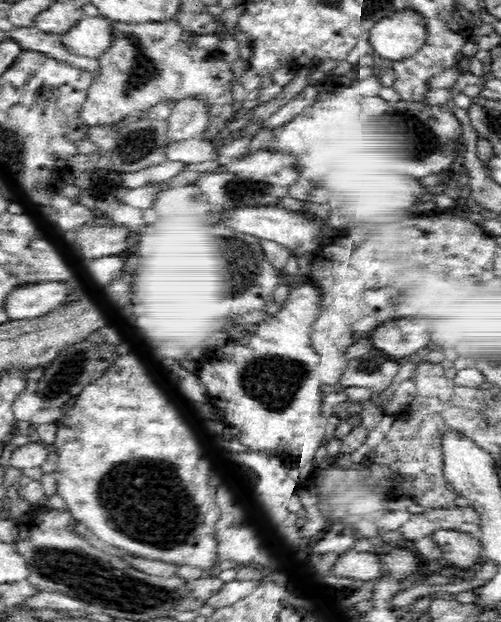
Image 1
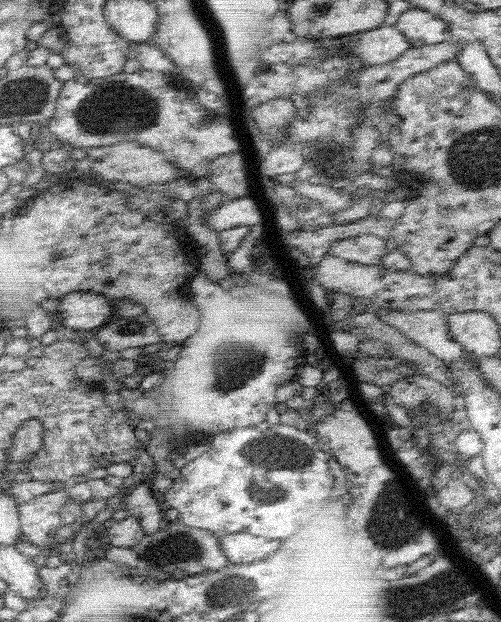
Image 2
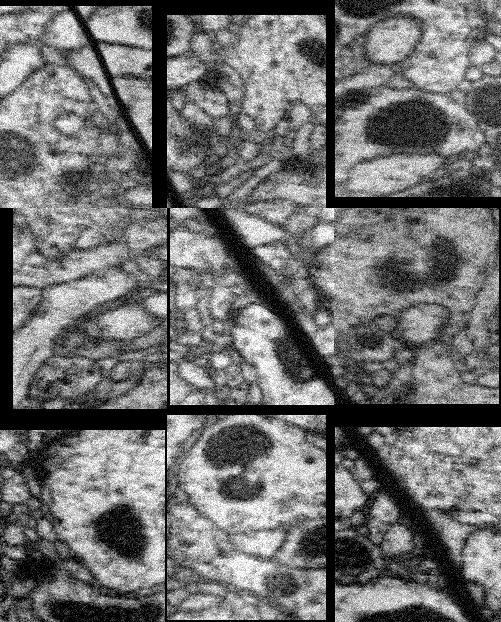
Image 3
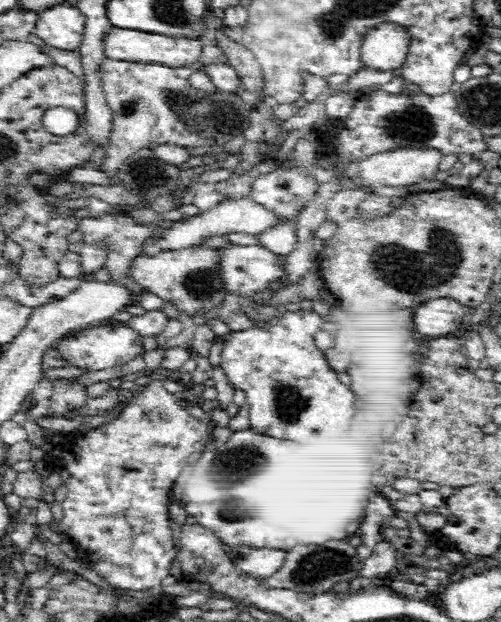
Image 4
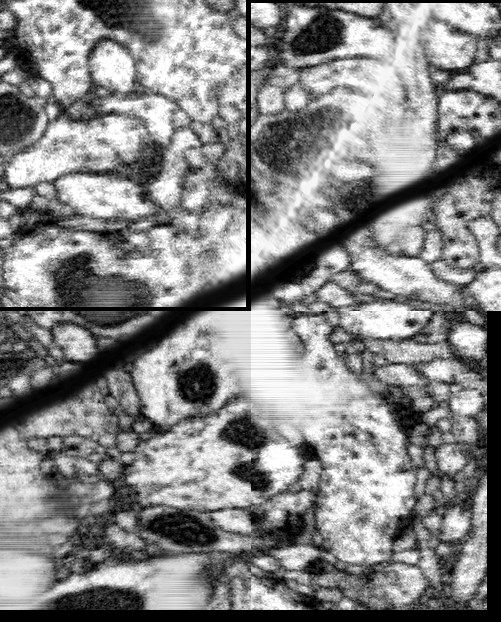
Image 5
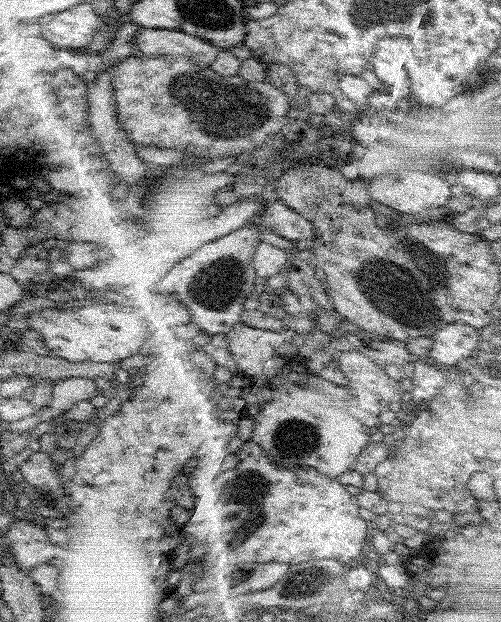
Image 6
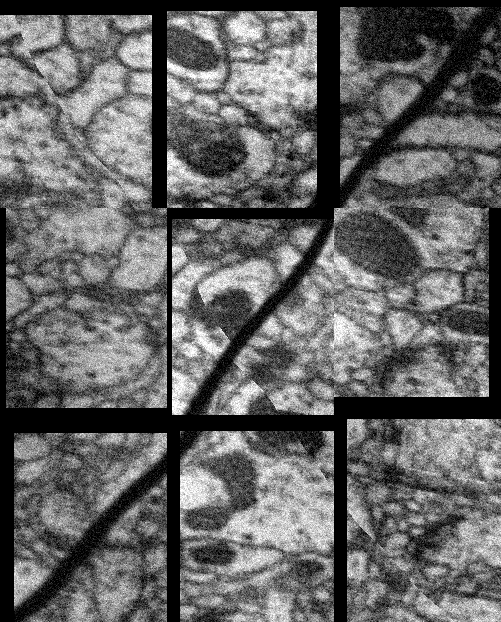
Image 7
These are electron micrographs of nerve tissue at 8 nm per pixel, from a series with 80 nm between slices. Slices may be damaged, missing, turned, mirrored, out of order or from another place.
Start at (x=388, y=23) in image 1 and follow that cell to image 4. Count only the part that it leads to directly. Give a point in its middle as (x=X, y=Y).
(x=384, y=48)

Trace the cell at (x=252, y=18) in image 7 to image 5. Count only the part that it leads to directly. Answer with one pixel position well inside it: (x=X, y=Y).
(x=260, y=11)

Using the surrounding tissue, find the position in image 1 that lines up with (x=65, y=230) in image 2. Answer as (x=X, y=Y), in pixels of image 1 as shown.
(x=444, y=255)

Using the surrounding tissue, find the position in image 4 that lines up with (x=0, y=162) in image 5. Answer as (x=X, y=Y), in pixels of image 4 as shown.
(x=498, y=137)

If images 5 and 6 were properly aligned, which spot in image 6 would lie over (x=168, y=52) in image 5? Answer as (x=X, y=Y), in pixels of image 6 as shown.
(x=339, y=35)

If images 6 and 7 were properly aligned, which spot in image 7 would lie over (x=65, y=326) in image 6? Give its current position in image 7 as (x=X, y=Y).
(x=75, y=339)

